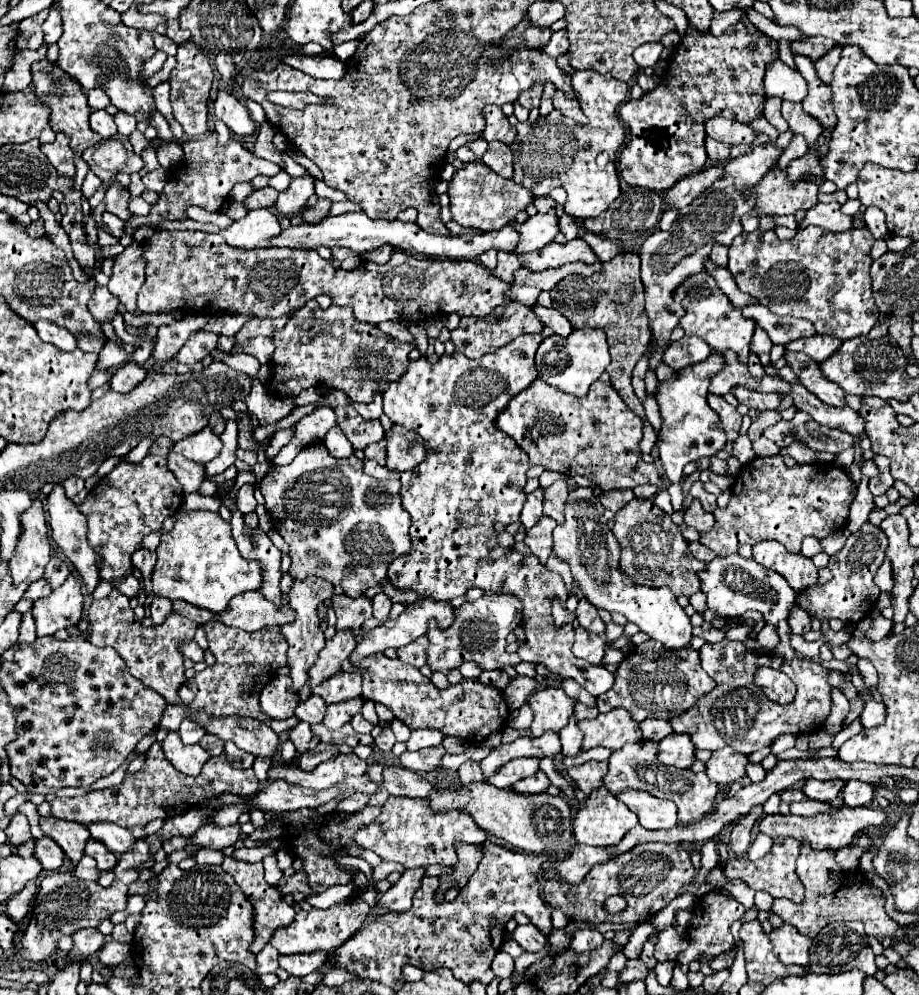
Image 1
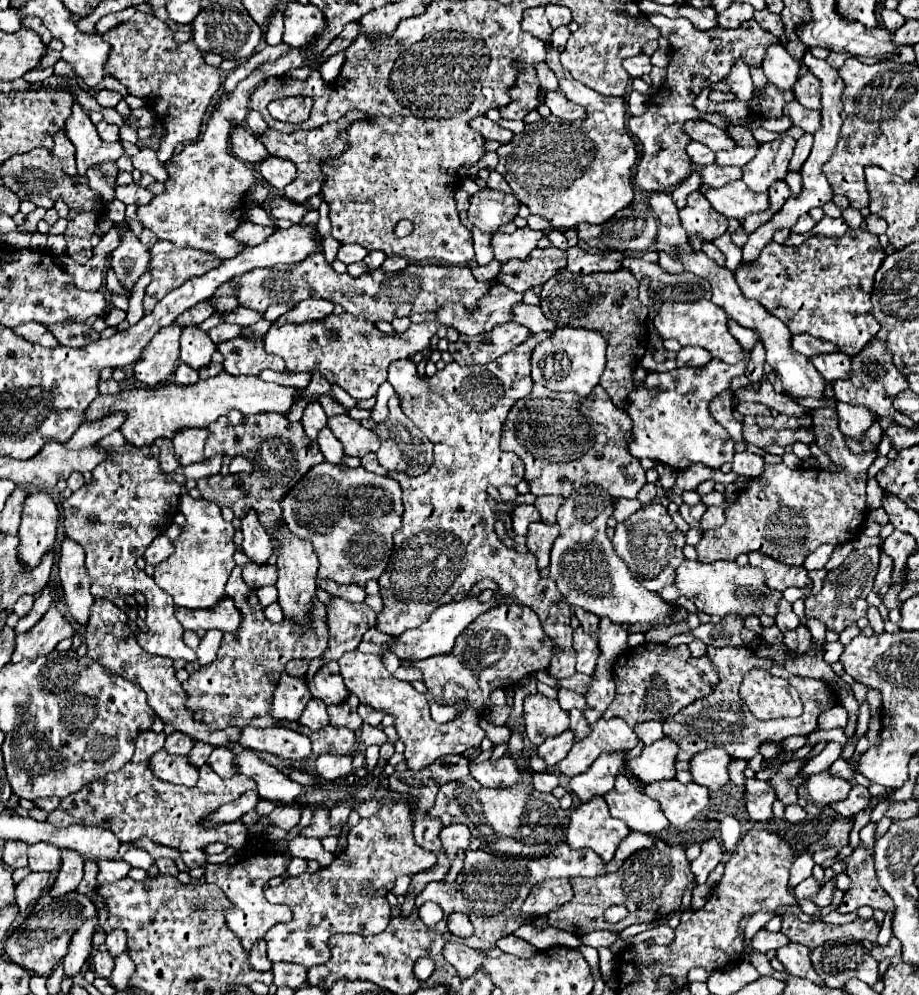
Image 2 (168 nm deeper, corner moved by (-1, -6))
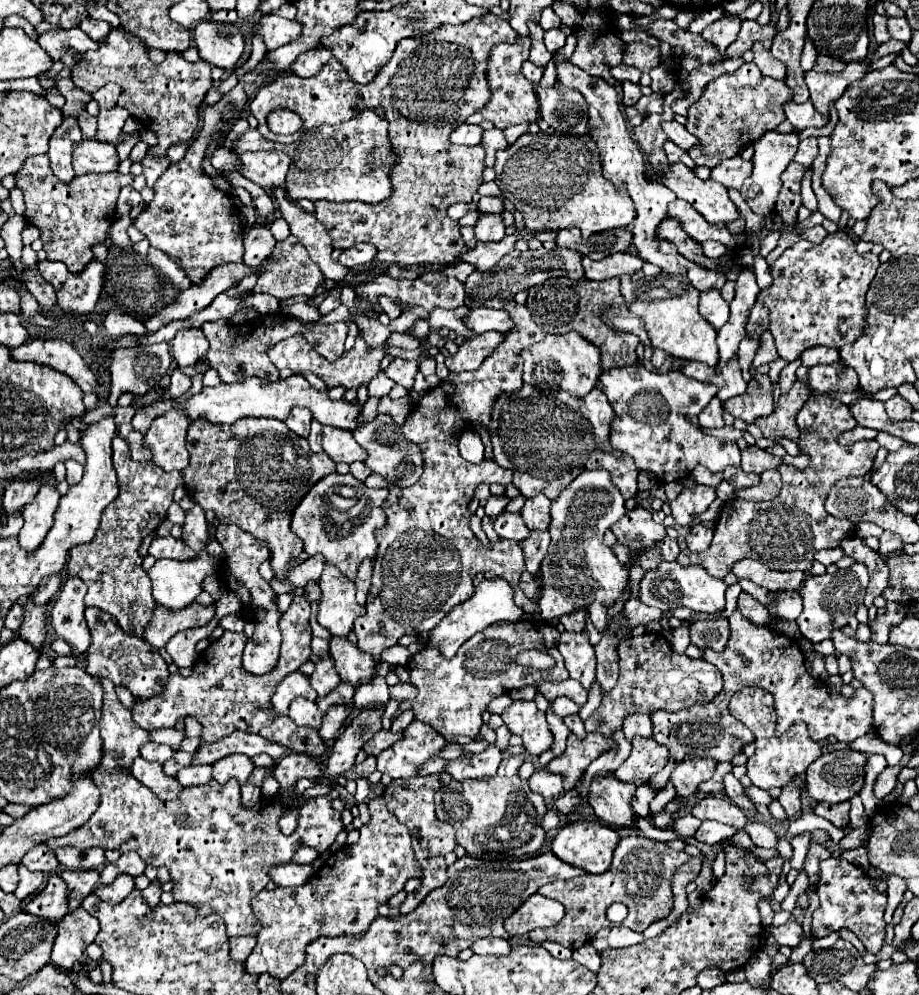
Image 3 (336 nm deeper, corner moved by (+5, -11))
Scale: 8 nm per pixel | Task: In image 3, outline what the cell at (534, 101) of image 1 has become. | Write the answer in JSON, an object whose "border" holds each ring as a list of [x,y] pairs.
{"border":[[[517,35],[515,43],[499,43],[489,53],[485,75],[491,89],[491,99],[479,113],[483,115],[483,119],[491,121],[497,129],[507,129],[519,123],[533,123],[539,119],[539,103],[533,85],[521,73],[521,63],[529,57],[529,47],[531,47],[531,39]]]}

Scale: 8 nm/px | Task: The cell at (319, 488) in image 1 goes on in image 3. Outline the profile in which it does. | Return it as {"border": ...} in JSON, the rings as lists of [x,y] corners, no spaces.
{"border":[[[339,473],[327,475],[325,479],[321,479],[319,483],[315,483],[311,487],[309,495],[305,495],[301,505],[295,509],[293,521],[291,521],[291,531],[303,539],[305,551],[309,555],[323,553],[325,561],[333,563],[345,577],[355,579],[357,567],[361,565],[361,559],[365,559],[365,557],[373,559],[377,555],[375,529],[385,525],[385,513],[381,511],[381,505],[387,499],[387,489],[369,489],[369,499],[361,497],[363,501],[367,501],[367,521],[353,521],[355,511],[353,511],[353,515],[349,515],[351,509],[339,511],[331,503],[331,495],[339,493],[341,487],[361,489],[365,485],[361,481],[357,481],[357,479],[353,479],[353,475],[349,475],[349,473],[347,475],[339,475]]]}

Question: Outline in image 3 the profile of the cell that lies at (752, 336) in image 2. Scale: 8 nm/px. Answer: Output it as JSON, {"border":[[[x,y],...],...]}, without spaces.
{"border":[[[701,291],[699,311],[715,329],[721,329],[721,323],[729,319],[729,305],[719,291]]]}

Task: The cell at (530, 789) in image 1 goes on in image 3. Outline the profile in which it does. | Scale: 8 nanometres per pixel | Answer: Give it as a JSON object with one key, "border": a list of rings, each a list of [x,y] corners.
{"border":[[[535,771],[529,779],[529,787],[533,793],[539,793],[543,795],[547,801],[549,799],[555,799],[557,795],[561,795],[565,789],[563,789],[563,775],[555,775],[555,773],[549,773],[549,771]]]}

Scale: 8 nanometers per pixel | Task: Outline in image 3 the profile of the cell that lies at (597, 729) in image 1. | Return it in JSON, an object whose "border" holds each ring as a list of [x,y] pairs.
{"border":[[[587,733],[585,739],[577,739],[575,735],[569,735],[565,753],[549,761],[545,769],[549,773],[565,775],[565,789],[571,789],[581,777],[581,773],[589,767],[589,763],[595,761],[597,755],[607,751],[611,745],[613,745],[613,739],[599,733]]]}

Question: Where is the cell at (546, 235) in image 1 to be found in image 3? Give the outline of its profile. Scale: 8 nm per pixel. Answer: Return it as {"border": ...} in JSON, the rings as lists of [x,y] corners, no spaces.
{"border":[[[507,235],[499,243],[477,243],[473,249],[465,251],[459,261],[473,265],[477,271],[489,271],[489,267],[495,267],[503,255],[513,251],[515,235]]]}

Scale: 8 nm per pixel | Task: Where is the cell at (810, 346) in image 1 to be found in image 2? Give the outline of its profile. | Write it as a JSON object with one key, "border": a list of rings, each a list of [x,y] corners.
{"border":[[[831,352],[831,354],[817,354],[811,358],[811,364],[827,378],[827,382],[847,378],[847,372],[851,372],[851,358],[843,352]]]}

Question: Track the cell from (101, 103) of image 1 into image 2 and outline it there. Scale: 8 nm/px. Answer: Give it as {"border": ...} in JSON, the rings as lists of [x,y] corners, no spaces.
{"border":[[[101,90],[101,92],[97,92],[97,102],[101,104],[101,106],[109,106],[109,108],[115,108],[117,106],[117,102],[121,100],[121,94],[119,92],[115,92],[115,90]]]}

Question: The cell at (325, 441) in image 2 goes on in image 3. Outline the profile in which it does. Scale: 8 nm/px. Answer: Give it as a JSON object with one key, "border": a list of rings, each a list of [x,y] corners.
{"border":[[[315,419],[311,421],[311,433],[309,433],[307,441],[309,441],[309,447],[311,447],[313,453],[323,451],[323,449],[321,449],[321,423],[317,423]]]}

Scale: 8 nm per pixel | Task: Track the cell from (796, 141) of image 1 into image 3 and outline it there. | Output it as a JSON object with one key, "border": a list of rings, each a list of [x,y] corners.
{"border":[[[809,137],[809,139],[803,139],[799,143],[799,151],[795,155],[795,163],[801,163],[803,167],[811,167],[811,163],[815,161],[817,157],[817,139],[815,137]]]}

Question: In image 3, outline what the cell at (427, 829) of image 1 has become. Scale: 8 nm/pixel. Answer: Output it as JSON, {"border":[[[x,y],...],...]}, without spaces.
{"border":[[[373,797],[369,803],[371,821],[363,825],[361,837],[353,845],[345,845],[343,849],[331,853],[327,861],[323,863],[323,869],[315,871],[313,877],[299,885],[299,887],[277,887],[273,891],[259,891],[259,895],[253,897],[251,907],[261,923],[261,931],[257,933],[257,945],[253,953],[245,961],[245,971],[251,975],[267,973],[275,979],[285,979],[289,973],[295,971],[297,965],[305,961],[305,947],[315,941],[321,935],[337,937],[337,935],[359,935],[365,933],[369,923],[377,917],[377,907],[383,903],[389,903],[389,899],[403,889],[407,879],[419,877],[421,869],[411,849],[411,835],[405,825],[397,821],[393,813],[387,811],[383,797]]]}

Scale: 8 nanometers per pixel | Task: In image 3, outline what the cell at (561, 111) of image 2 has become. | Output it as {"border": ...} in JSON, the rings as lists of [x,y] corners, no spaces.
{"border":[[[535,85],[535,93],[541,105],[541,117],[561,133],[585,135],[589,121],[589,105],[585,97],[569,87]]]}

